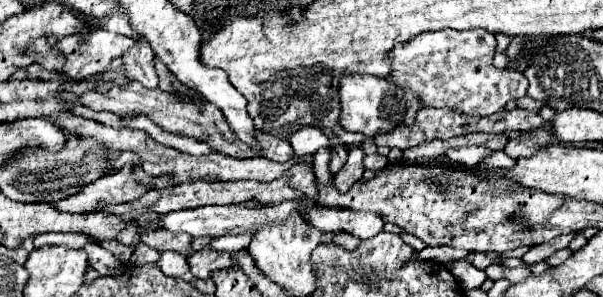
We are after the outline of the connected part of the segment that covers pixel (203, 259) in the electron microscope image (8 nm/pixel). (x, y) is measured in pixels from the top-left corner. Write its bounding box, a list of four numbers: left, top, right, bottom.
[188,248,230,280]

